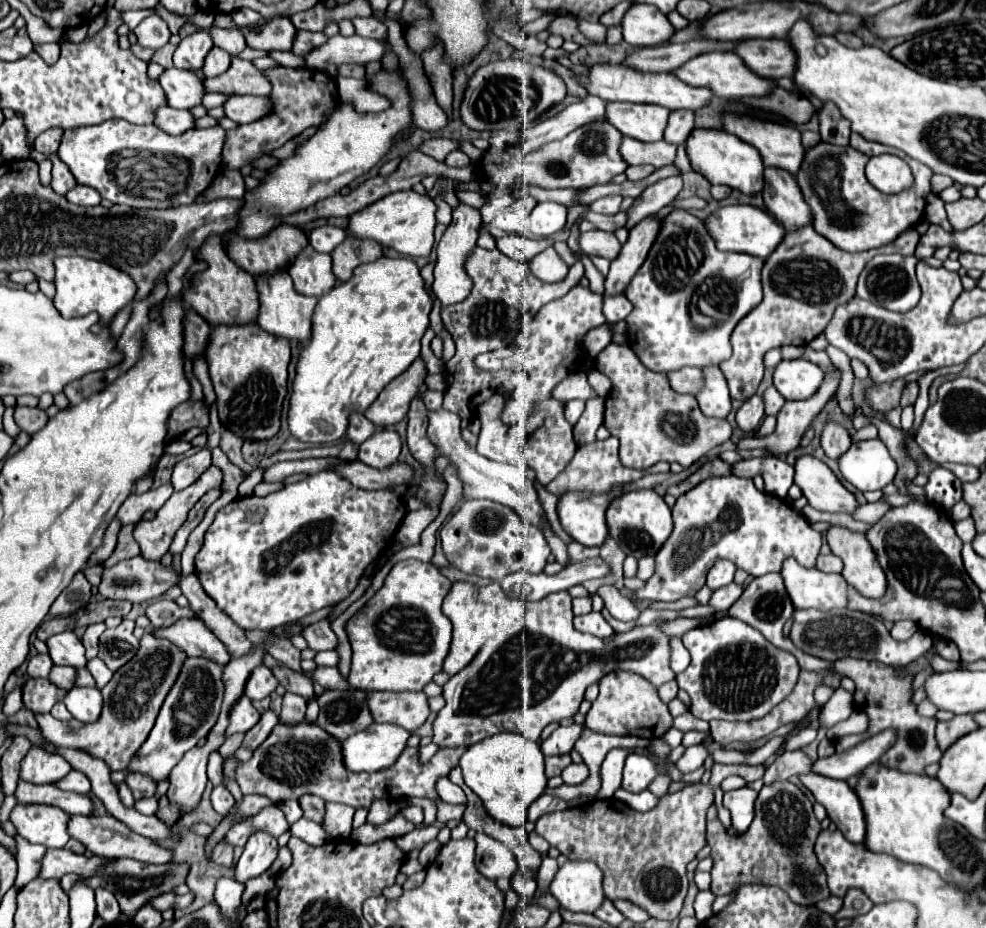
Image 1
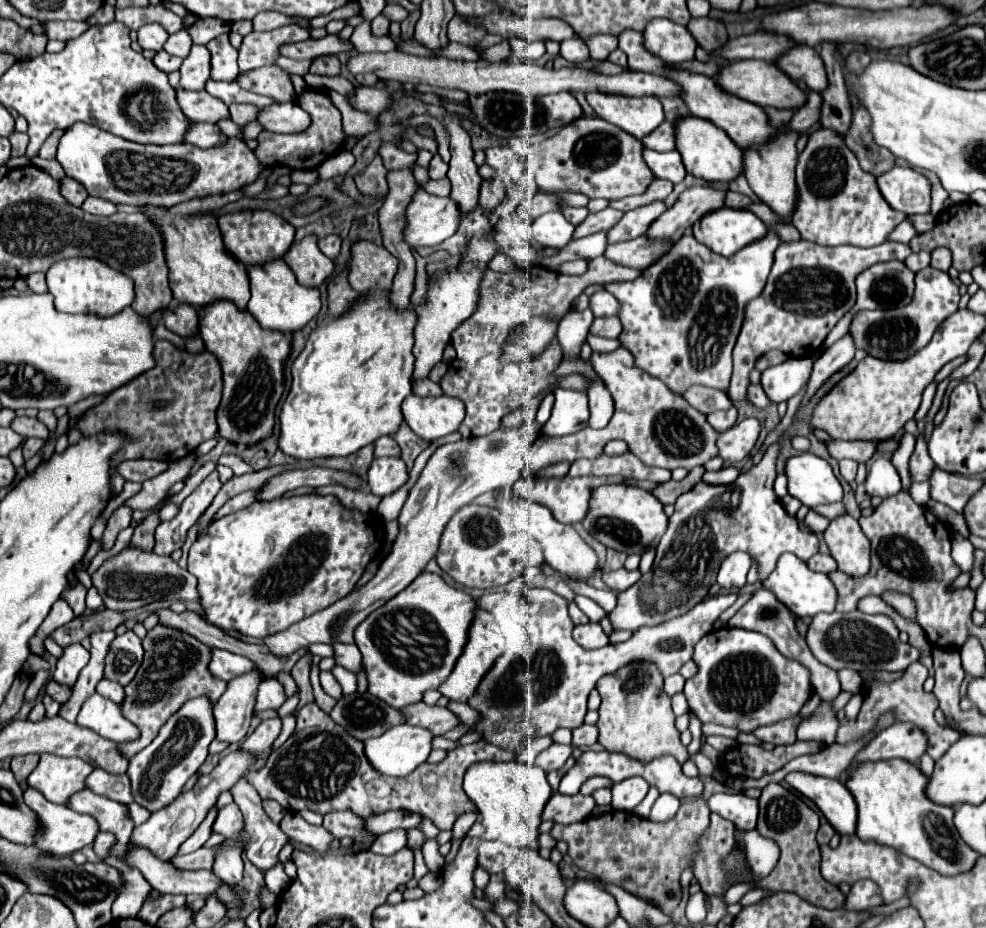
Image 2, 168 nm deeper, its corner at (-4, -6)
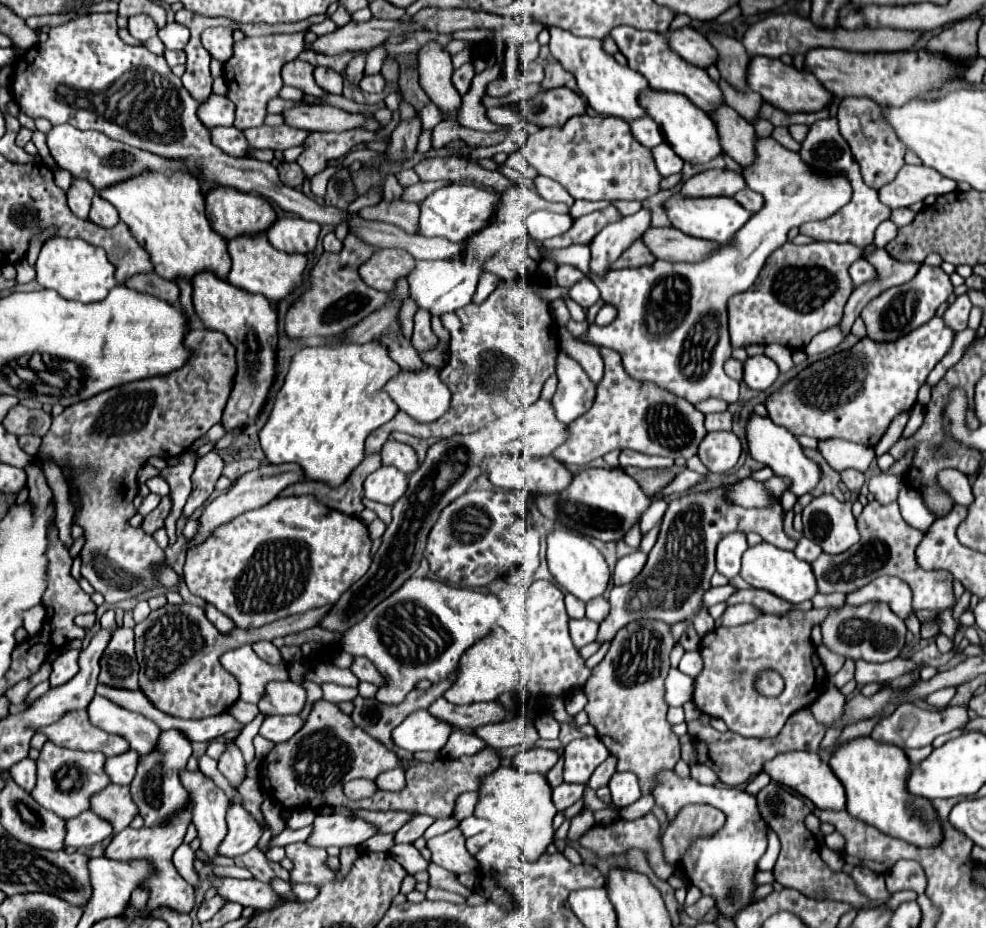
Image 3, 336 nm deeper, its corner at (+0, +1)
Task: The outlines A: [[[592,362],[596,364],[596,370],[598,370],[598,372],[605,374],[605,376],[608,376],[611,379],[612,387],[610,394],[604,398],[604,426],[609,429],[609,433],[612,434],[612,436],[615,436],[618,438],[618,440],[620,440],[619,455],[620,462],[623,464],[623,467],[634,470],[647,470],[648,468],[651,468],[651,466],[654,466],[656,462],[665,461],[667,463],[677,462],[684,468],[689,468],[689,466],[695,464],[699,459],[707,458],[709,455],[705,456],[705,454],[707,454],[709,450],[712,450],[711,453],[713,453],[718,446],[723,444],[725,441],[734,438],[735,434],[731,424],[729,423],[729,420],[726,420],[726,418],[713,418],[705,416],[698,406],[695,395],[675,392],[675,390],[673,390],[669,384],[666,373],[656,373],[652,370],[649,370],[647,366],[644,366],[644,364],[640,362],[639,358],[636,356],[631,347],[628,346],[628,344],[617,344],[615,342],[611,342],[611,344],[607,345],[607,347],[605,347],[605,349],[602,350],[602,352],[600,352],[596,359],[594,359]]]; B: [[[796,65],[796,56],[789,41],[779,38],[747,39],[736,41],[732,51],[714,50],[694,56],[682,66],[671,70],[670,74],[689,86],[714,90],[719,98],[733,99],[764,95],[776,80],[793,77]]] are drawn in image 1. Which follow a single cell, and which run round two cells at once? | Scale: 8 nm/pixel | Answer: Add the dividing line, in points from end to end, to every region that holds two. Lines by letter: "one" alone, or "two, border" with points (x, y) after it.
A: one
B: two, border (732, 50), (753, 73), (774, 82)

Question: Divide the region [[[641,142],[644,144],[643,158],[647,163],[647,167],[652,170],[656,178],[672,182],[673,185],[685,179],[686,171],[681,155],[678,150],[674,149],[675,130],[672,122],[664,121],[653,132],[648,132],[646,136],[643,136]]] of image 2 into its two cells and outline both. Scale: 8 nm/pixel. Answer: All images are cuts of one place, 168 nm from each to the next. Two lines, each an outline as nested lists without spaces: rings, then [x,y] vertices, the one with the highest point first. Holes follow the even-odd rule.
[[[664,121],[653,132],[648,132],[646,136],[643,136],[641,142],[644,148],[650,148],[655,152],[670,152],[675,148],[674,124]]]
[[[644,148],[643,158],[656,178],[672,182],[673,185],[685,179],[685,166],[678,150],[655,152],[650,148]]]

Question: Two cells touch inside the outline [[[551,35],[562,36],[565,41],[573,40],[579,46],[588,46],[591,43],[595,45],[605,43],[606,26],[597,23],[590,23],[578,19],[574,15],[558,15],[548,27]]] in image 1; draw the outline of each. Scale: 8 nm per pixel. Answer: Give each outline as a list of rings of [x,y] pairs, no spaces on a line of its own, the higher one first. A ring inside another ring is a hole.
[[[558,15],[549,25],[548,31],[551,35],[562,36],[565,41],[573,40],[579,46],[588,46],[592,43],[592,40],[579,30],[578,17],[574,17],[574,15]]]
[[[578,19],[579,21],[579,30],[592,40],[592,43],[595,45],[605,43],[606,39],[606,26],[601,24],[600,22],[597,23],[590,23],[587,21],[583,21],[583,19]]]

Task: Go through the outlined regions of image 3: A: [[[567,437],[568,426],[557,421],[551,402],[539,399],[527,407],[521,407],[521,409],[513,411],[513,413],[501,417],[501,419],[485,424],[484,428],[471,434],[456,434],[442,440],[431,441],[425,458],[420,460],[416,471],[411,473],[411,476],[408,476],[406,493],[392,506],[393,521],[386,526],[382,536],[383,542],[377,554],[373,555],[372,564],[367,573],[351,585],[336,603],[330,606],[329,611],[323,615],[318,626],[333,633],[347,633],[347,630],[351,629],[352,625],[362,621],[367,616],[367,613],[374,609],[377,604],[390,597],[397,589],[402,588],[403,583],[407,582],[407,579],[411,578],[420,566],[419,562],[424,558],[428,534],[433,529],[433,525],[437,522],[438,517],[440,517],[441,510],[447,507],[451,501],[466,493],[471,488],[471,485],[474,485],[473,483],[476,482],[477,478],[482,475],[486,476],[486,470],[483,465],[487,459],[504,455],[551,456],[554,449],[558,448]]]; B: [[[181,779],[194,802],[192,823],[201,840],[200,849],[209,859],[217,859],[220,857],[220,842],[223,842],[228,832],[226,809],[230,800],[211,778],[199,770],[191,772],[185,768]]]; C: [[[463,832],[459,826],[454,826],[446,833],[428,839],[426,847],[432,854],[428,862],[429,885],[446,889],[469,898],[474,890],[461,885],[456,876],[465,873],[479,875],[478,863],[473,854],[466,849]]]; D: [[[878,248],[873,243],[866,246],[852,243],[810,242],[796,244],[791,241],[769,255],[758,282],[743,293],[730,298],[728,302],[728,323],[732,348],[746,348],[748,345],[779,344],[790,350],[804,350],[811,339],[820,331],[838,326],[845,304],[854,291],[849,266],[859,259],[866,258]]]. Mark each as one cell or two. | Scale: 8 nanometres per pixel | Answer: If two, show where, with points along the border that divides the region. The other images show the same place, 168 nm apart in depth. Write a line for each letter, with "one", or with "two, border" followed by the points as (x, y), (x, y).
A: one
B: one
C: two, border (431, 862), (443, 866), (456, 875)
D: one

